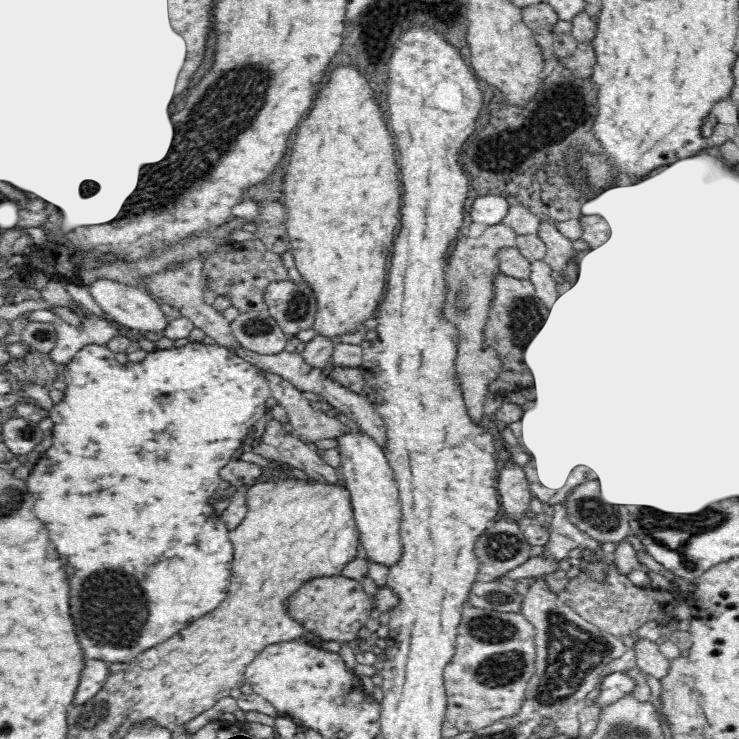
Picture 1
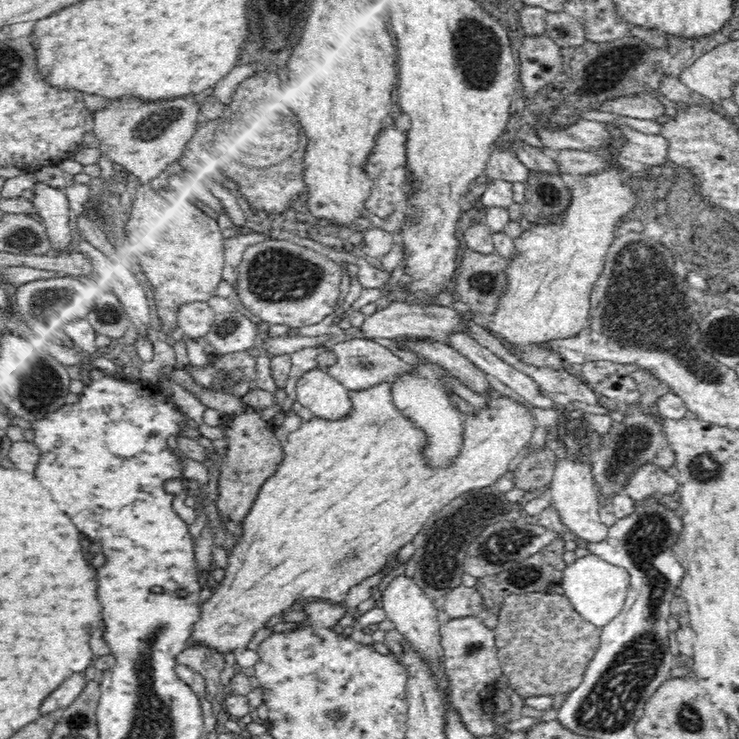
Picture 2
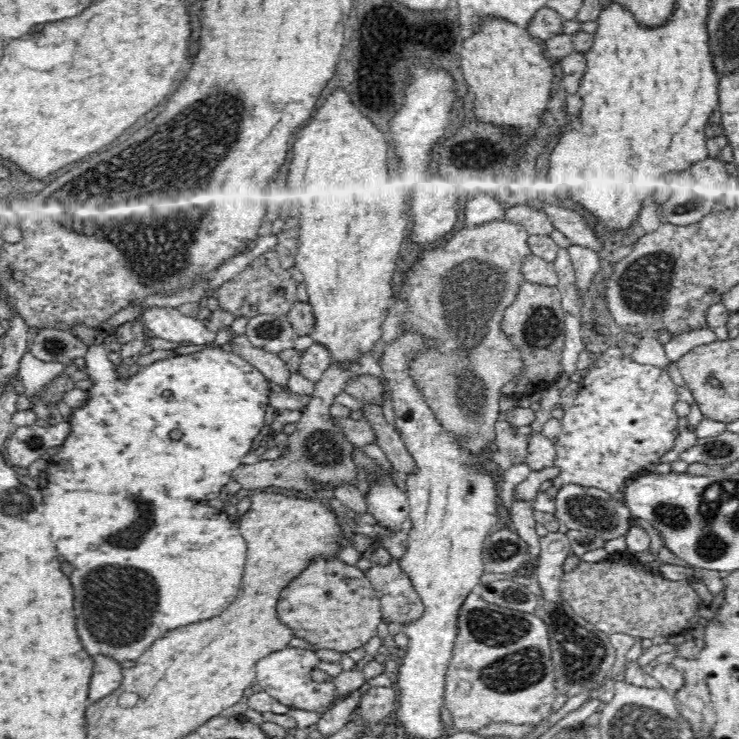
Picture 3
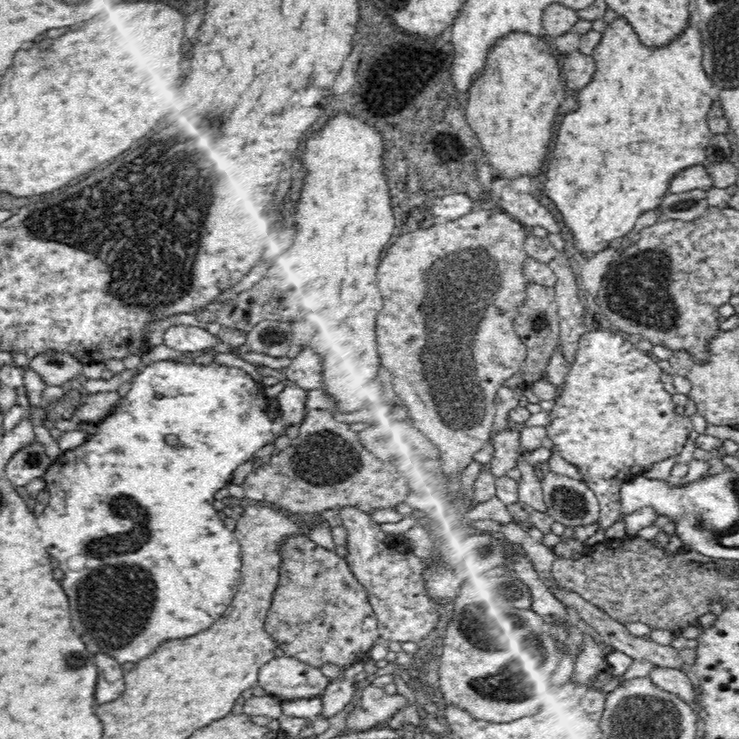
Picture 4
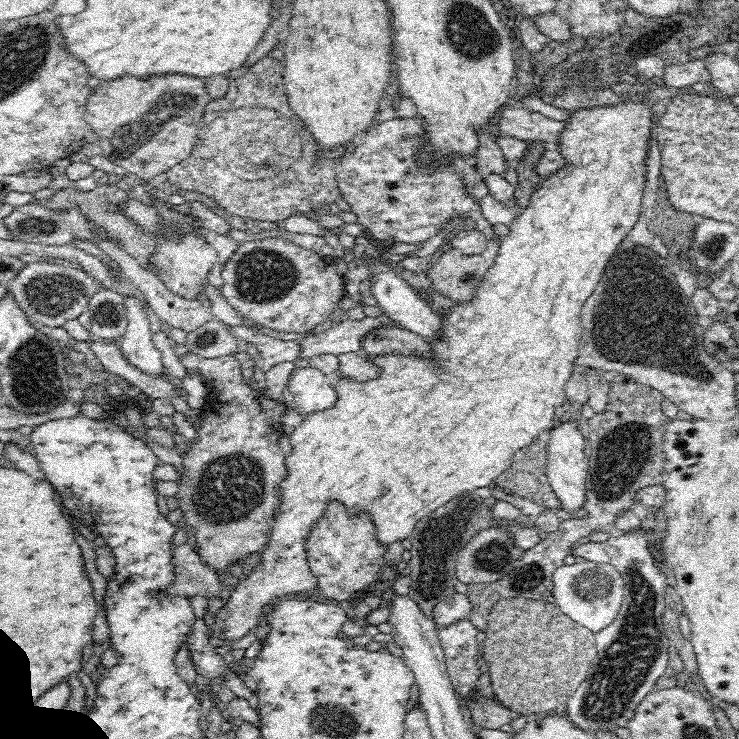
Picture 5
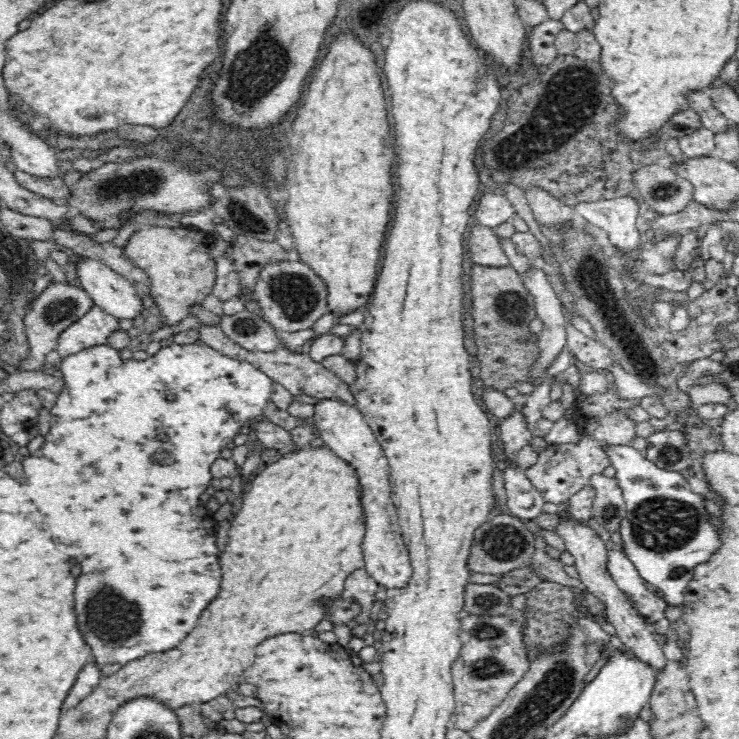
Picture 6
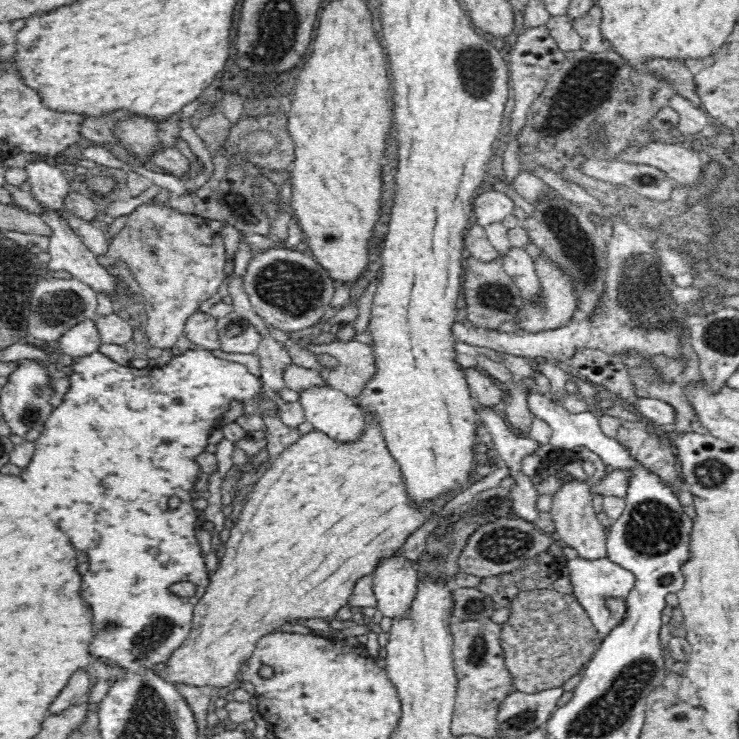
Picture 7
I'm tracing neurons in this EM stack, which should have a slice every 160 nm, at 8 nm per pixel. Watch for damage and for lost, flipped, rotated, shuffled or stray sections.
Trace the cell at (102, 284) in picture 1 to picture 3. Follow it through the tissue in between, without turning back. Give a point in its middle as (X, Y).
(167, 323)

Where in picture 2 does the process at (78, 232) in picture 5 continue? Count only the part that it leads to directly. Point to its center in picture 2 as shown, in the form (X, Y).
(22, 234)

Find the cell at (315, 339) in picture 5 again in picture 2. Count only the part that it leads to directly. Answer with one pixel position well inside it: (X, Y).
(399, 319)

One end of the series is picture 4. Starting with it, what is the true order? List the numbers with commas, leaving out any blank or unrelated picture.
4, 3, 1, 6, 7, 2, 5

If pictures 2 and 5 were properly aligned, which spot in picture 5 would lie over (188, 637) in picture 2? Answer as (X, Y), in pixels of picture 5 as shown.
(185, 641)

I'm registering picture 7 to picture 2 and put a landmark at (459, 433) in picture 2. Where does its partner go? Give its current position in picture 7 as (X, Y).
(456, 437)

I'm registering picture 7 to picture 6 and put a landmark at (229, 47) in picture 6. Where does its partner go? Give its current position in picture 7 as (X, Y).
(229, 47)

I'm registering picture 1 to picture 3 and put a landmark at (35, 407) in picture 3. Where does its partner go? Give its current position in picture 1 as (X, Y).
(29, 407)

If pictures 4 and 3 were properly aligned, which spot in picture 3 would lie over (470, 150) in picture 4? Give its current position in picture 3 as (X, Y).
(467, 155)

